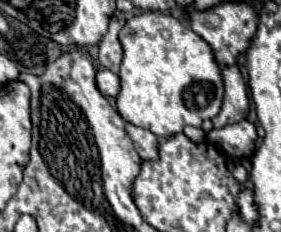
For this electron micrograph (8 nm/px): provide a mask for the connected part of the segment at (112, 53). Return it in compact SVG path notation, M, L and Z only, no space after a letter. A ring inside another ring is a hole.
M113 19L113 21L109 23L109 29L107 29L105 37L103 37L101 43L99 43L99 63L101 63L105 69L113 71L113 73L119 71L121 61L123 61L123 49L121 49L119 37L117 37L117 33L121 31L121 27L123 27L123 21Z

